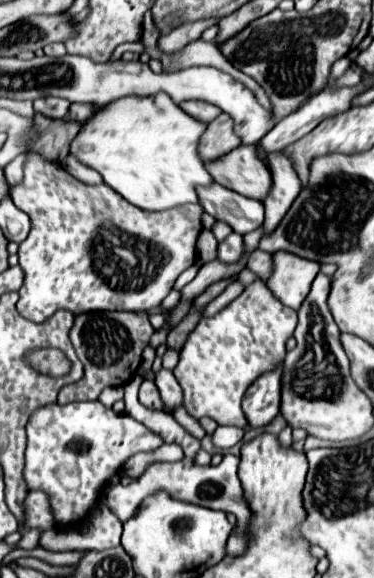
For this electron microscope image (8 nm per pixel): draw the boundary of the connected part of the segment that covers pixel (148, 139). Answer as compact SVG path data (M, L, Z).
M159 92L155 96L139 98L127 96L123 100L115 100L95 112L95 116L85 124L79 136L71 144L71 154L75 154L81 162L95 168L107 186L111 186L117 194L121 194L127 202L141 210L169 210L183 204L195 204L197 186L213 184L213 178L205 170L203 160L199 158L197 146L205 132L207 124L193 120L187 116L167 94Z

